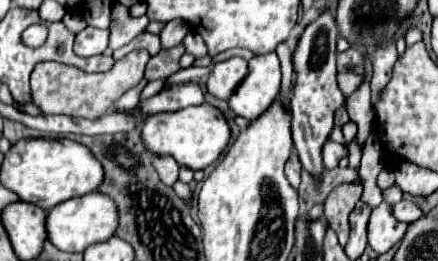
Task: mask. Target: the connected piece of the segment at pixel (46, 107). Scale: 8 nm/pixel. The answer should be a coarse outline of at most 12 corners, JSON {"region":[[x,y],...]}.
{"region":[[148,51],[106,73],[60,63],[32,71],[44,115],[98,119],[142,77]]}

